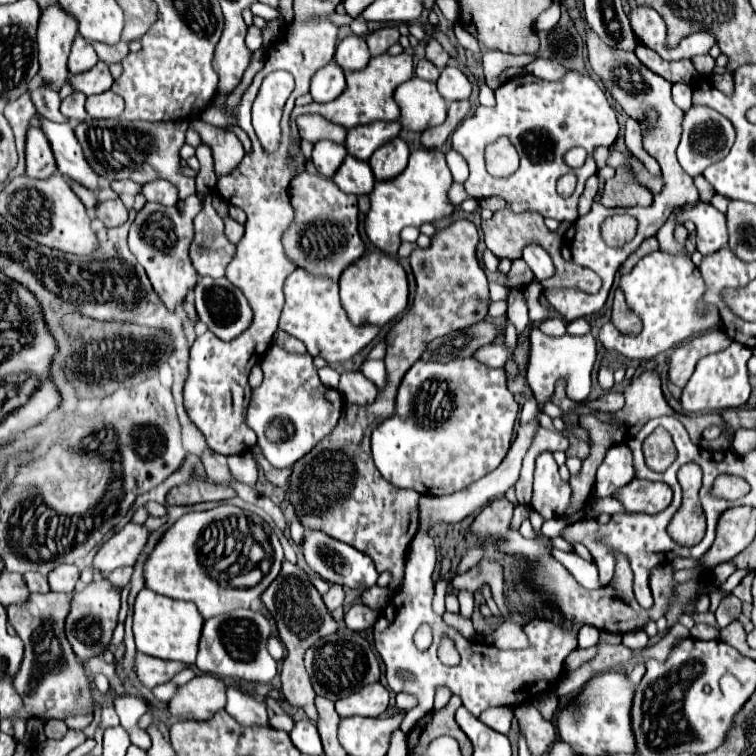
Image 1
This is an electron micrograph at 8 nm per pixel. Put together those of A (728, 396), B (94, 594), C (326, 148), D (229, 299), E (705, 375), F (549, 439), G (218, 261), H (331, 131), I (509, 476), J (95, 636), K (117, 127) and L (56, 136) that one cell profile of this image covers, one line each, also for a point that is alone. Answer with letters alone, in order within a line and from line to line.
A E
B J
C
D
F
G
H
I
K
L

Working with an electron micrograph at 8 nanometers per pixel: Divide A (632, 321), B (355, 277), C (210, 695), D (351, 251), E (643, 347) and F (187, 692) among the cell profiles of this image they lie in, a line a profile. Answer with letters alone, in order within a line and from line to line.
A
B
C F
D
E

